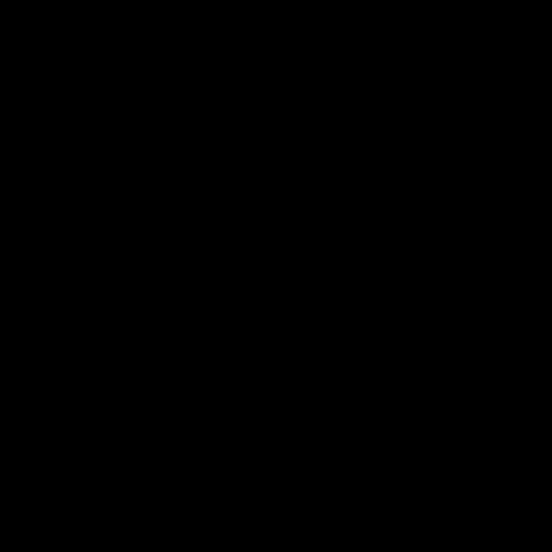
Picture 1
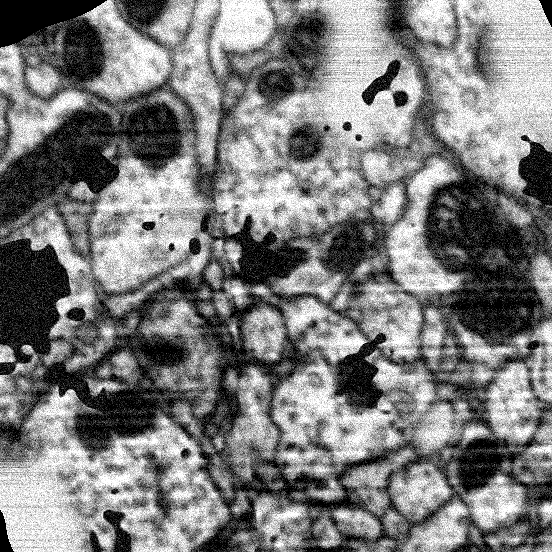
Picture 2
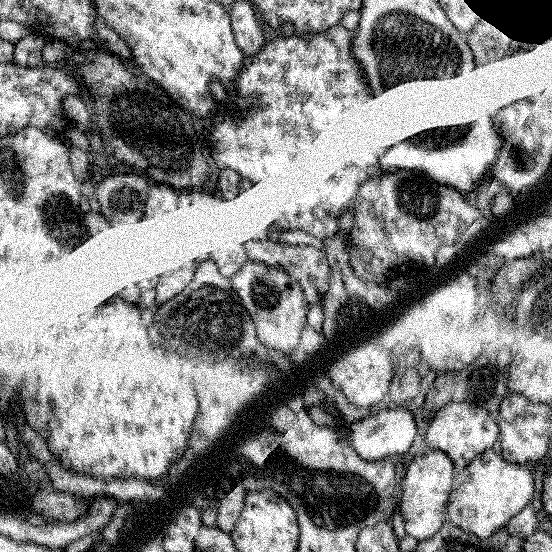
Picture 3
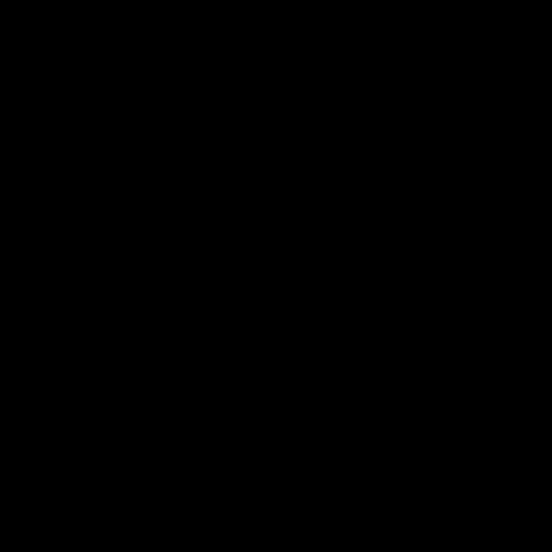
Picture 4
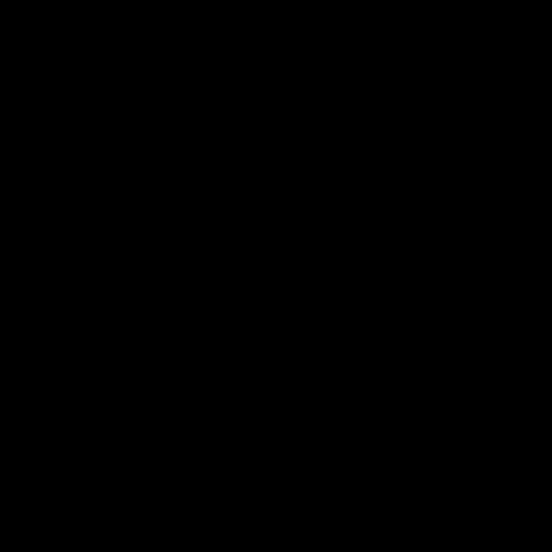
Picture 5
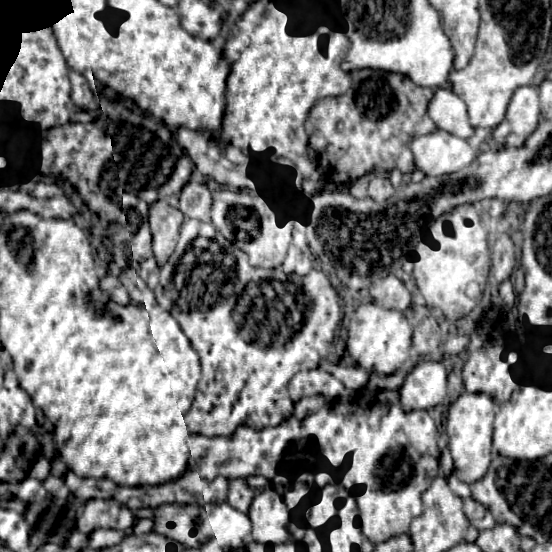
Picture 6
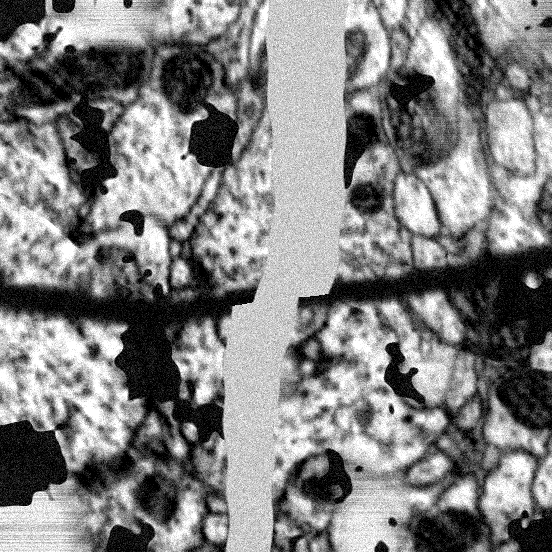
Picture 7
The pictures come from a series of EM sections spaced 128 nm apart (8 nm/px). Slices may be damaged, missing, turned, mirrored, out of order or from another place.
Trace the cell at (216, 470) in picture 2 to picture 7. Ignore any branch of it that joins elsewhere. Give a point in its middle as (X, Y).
(151, 430)

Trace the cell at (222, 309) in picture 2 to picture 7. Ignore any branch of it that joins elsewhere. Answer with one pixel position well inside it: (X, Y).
(181, 276)

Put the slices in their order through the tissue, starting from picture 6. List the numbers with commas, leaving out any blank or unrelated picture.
6, 3, 7, 2

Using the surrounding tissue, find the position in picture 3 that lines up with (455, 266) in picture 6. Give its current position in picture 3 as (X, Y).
(440, 315)

